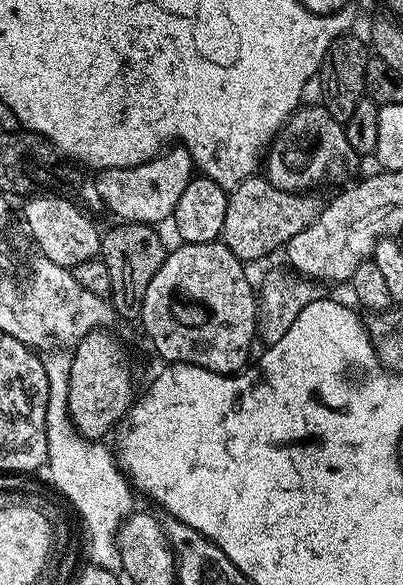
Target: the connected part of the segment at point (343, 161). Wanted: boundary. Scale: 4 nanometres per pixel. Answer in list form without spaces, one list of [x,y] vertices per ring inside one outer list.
[[[308,104],[299,107],[298,111],[286,119],[277,135],[270,140],[264,156],[264,178],[272,186],[285,192],[318,190],[321,184],[342,180],[356,162],[343,121],[332,118],[325,106],[318,105],[317,108],[314,104]]]

